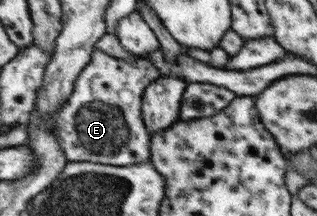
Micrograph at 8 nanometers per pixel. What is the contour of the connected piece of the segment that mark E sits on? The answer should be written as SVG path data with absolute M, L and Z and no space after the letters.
M94 49L88 65L79 72L73 91L56 112L54 135L67 161L133 166L152 159L150 137L142 125L140 105L144 91L164 77L148 58L136 62L118 59Z

